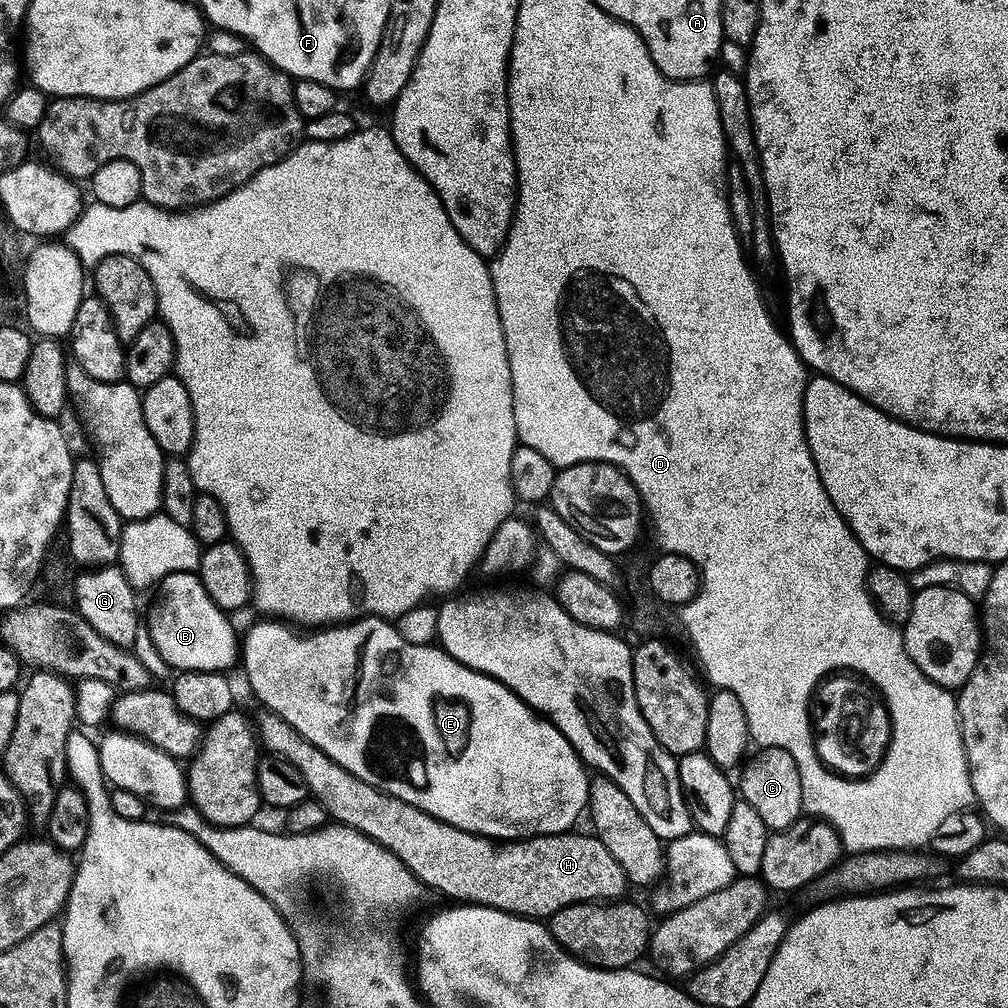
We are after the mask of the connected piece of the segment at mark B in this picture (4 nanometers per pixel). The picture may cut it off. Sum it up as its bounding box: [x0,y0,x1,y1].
[146,572,242,673]

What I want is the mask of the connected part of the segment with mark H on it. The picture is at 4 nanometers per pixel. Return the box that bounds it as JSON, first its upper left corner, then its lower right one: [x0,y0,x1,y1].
[258,710,630,921]

